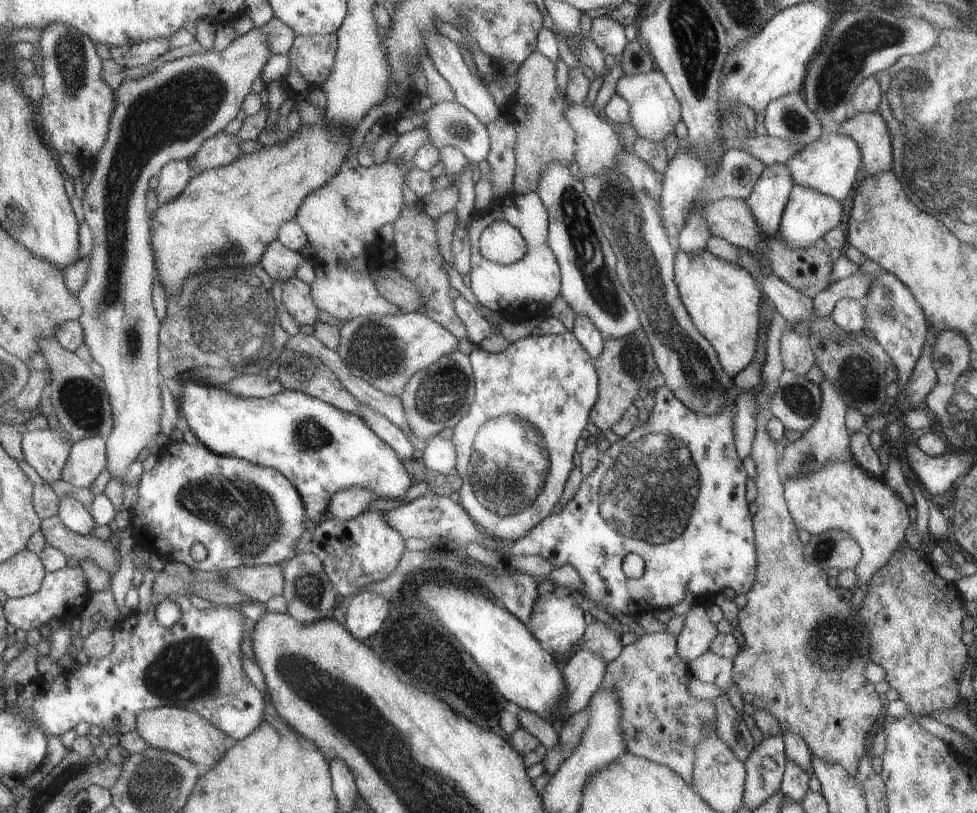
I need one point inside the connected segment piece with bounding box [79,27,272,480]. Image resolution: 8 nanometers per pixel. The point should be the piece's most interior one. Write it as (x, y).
(170, 123)

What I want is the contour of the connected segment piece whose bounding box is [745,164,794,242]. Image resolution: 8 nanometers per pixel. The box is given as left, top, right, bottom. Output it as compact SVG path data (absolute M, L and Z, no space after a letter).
M784 164L767 166L756 180L752 193L745 201L760 228L762 238L772 238L779 230L779 223L794 188L794 180Z

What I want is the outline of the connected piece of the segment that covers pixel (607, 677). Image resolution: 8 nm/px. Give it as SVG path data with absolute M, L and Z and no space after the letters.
M654 632L638 637L636 642L624 646L617 658L614 658L606 668L602 684L599 688L616 688L622 704L622 732L626 740L627 751L646 758L660 765L666 765L683 779L693 779L694 748L700 740L710 732L706 722L717 720L717 711L713 700L698 700L688 692L690 679L687 663L678 656L677 636L668 632Z

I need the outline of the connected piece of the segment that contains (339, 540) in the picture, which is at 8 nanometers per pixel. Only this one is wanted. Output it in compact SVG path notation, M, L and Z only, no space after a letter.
M368 510L348 522L338 518L316 525L307 551L322 562L324 572L339 598L345 603L359 590L367 589L371 583L385 580L399 564L405 550L405 539L384 522L382 513Z

